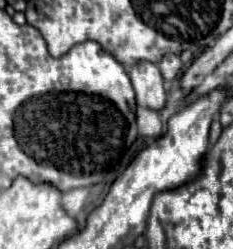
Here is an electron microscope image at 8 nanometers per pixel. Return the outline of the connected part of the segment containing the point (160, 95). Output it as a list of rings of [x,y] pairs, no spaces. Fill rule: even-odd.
[[[138,62],[130,70],[130,78],[136,90],[138,106],[150,108],[150,110],[162,110],[166,104],[166,90],[164,90],[164,78],[160,74],[160,68],[152,62]]]

